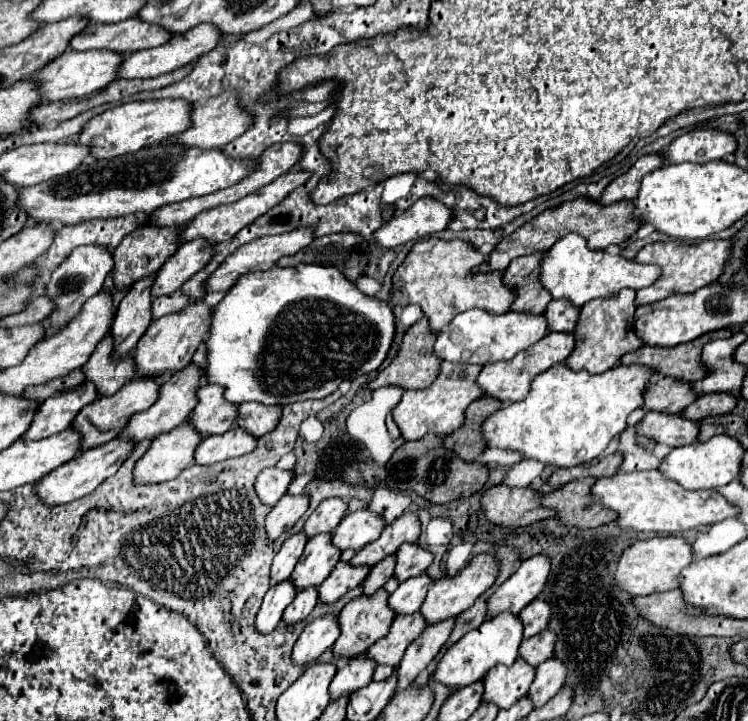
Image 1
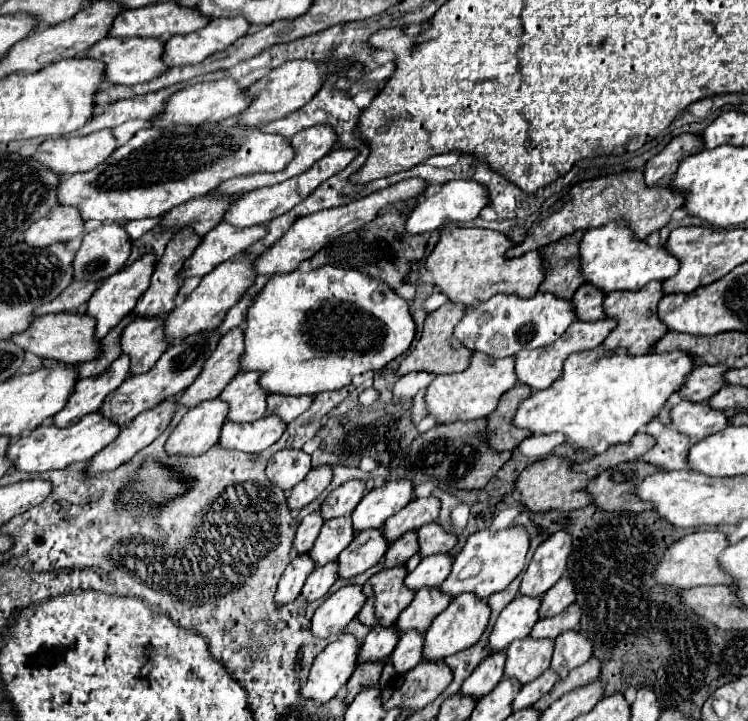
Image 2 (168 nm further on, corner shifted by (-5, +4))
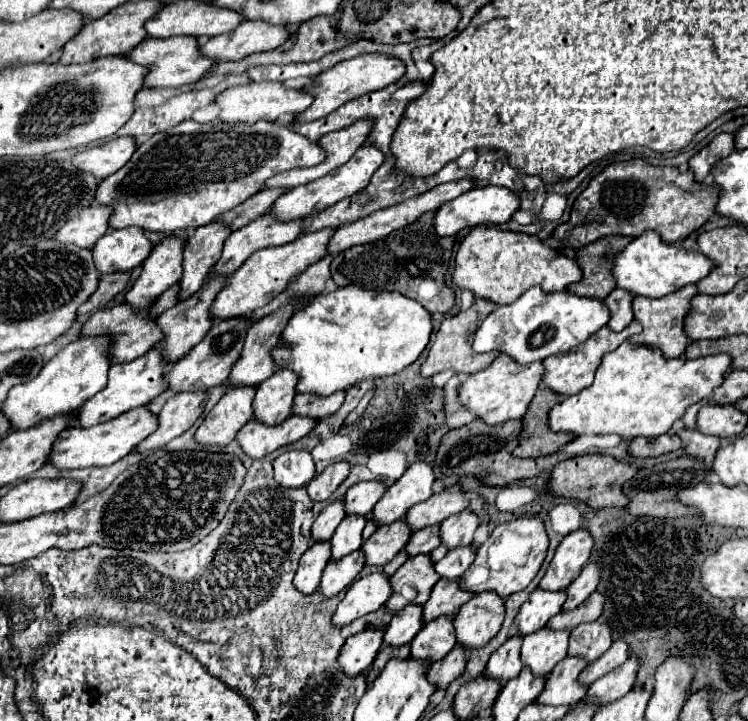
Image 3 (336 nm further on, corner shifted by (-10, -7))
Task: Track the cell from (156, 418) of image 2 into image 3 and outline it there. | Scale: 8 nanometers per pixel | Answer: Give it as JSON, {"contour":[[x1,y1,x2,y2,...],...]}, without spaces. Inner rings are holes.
{"contour":[[184,391,168,397,162,411,158,413,158,429,152,435,148,435,140,445,136,445,134,451,146,453,162,449,168,441,182,435,194,425,194,421,202,415,204,403,206,403,206,393,202,391,198,393]]}

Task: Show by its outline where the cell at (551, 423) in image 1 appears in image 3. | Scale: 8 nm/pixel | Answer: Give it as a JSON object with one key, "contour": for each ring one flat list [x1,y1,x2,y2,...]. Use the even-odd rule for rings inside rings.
{"contour":[[624,341,618,349,604,355,596,369,594,383,584,391,564,397,548,413,552,431,572,435,620,435,622,439,654,439,670,431,672,423,682,417,688,405,706,399,722,383,730,357,708,355,698,359,664,359,658,349,632,345]]}

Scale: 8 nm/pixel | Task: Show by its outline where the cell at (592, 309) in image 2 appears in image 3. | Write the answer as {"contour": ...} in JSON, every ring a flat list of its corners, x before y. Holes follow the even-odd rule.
{"contour":[[614,289,604,301,604,305,608,307,610,311,610,321,608,321,608,327,612,331,622,331,624,327,628,327,628,323,634,319,632,317,632,309,630,309,630,303,632,303,632,295,628,291,622,291,622,289]]}

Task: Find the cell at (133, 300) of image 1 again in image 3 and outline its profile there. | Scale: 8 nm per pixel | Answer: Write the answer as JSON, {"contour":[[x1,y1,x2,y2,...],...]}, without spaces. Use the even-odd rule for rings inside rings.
{"contour":[[212,221,204,227,198,227,184,241,184,261,182,261,182,277,178,281,180,293,178,301,192,297,202,285,212,265,222,255,224,239,230,235,230,229,218,221]]}

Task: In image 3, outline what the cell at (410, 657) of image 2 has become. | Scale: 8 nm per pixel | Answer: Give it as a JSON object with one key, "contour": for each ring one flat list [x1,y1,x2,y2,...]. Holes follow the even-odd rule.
{"contour":[[452,617,434,619,432,623,424,625,420,633,410,643,410,657,422,659,428,663,440,661,448,651,456,645,456,635,452,627]]}

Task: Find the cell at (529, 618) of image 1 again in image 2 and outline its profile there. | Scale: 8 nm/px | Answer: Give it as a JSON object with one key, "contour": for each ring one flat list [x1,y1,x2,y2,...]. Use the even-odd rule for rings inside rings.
{"contour":[[565,574,553,588,549,588,543,594,543,604,539,608,539,616,547,618,547,616,555,616,559,614,563,608,567,608,569,604,575,602,575,582,569,574]]}

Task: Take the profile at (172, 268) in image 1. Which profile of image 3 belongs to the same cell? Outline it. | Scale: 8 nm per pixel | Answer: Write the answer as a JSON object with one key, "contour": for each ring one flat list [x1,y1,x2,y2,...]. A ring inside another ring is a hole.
{"contour":[[262,215,256,221,248,223,242,229,236,229,228,235,224,241,222,257,216,261,214,275,232,275,252,253,274,247,274,245,286,245,300,237,302,233,302,221,294,223,280,223,272,215]]}

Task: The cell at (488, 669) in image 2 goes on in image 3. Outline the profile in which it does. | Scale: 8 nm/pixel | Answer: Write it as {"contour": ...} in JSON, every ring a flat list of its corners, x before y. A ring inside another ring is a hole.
{"contour":[[510,637,504,643,504,647,494,651,490,661,488,661,488,665,486,665,486,669,484,669,484,677,496,679,500,683,506,683,512,677,516,677,518,671,522,669,520,645,522,645,520,637]]}

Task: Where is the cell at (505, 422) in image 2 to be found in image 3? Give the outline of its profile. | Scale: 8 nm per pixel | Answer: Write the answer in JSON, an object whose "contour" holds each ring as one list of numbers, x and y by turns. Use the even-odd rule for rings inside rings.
{"contour":[[538,387,528,411,522,419,522,431,518,435,520,443,516,447,518,457,540,457,554,453,560,445,568,443,572,435,568,433,552,433,548,429,548,411,554,403,560,401,558,393,552,393,544,387]]}

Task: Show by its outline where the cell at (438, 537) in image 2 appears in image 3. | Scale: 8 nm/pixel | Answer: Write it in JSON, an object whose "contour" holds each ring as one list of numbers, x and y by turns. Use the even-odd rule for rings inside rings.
{"contour":[[468,509,448,517,444,523,440,523,442,545,446,545,448,549,470,545,476,527,478,527,478,517]]}

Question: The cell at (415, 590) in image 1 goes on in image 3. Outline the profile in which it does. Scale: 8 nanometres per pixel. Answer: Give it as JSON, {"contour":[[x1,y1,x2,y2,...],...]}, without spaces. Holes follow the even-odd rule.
{"contour":[[468,545,468,547,456,547,452,551,446,553,444,559,440,559,434,569,442,579,460,579,460,575,468,569,468,565,472,563,472,557,476,553,476,547]]}

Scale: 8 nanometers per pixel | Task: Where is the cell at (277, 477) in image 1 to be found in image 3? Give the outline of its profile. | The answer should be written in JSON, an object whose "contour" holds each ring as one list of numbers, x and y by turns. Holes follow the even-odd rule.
{"contour":[[286,451,274,459,274,479,280,487,300,489,314,475,314,461,308,451]]}

